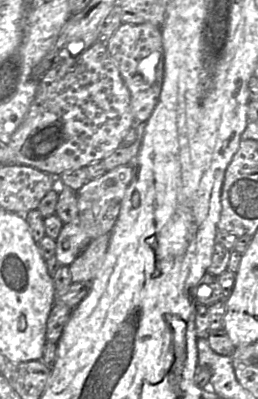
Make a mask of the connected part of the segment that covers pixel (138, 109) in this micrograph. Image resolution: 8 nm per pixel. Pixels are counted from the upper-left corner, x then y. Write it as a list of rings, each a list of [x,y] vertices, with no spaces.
[[[122,23],[111,37],[107,49],[130,92],[135,123],[147,123],[160,97],[165,71],[162,28],[152,23]]]

